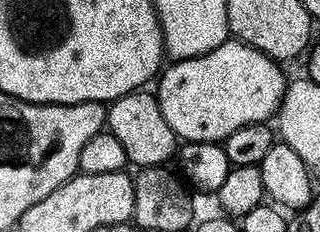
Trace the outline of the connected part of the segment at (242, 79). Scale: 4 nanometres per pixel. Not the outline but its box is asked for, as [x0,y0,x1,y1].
[156,38,288,142]

